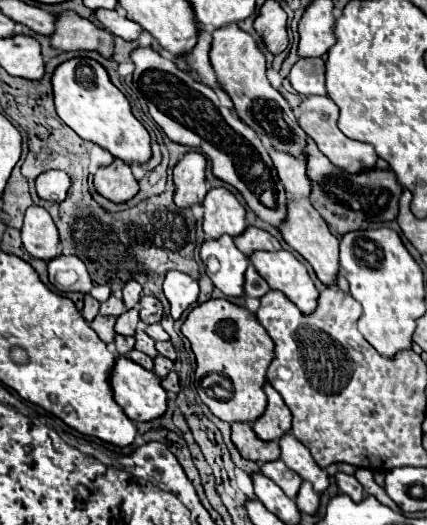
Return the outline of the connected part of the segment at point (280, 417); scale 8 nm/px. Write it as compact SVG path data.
M266 383L264 391L268 395L268 407L266 407L264 415L256 421L256 425L252 425L252 429L256 431L256 435L262 441L276 441L282 435L290 433L290 429L292 429L292 413L286 407L286 403L282 401L280 393L270 383Z

